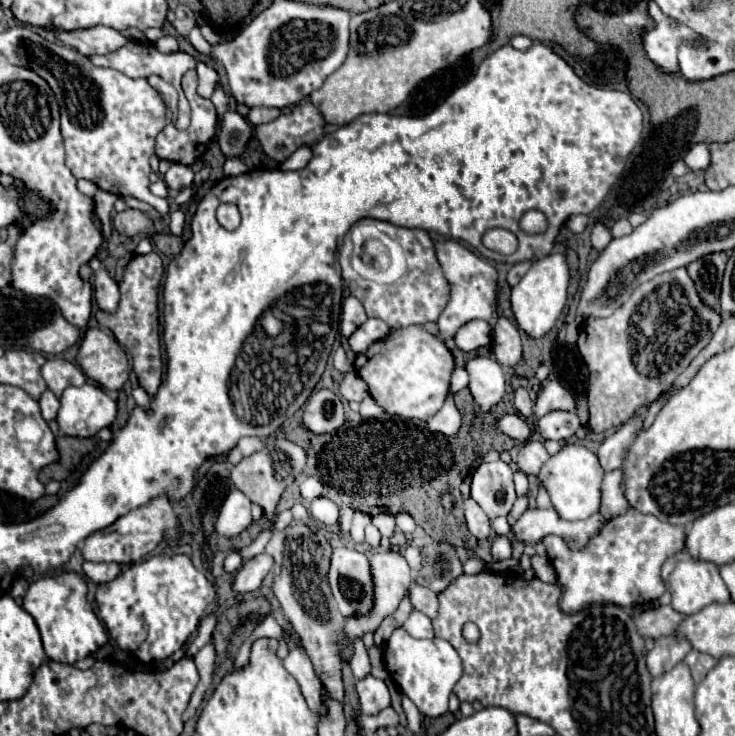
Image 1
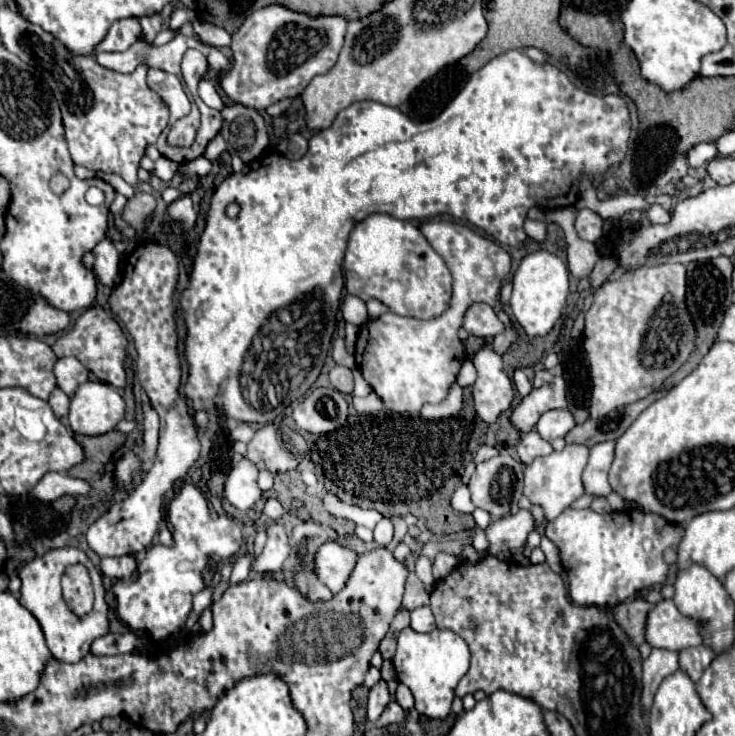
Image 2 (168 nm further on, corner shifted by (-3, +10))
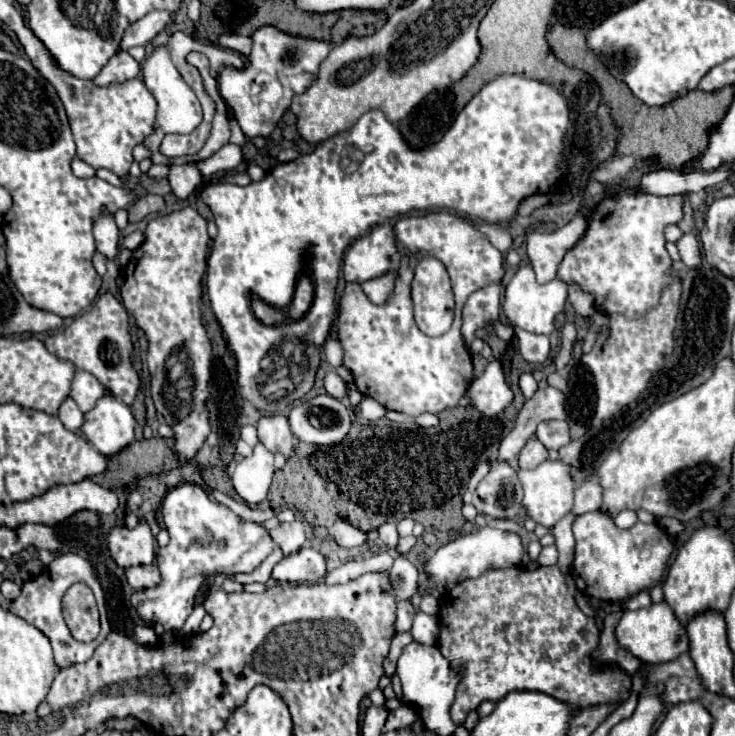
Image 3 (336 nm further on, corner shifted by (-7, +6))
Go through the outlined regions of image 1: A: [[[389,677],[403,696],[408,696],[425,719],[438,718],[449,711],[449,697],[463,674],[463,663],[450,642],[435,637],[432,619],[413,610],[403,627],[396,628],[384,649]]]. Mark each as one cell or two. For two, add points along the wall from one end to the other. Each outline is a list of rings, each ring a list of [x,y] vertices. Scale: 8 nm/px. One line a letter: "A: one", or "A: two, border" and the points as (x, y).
A: two, border (402, 627), (416, 638), (435, 637)

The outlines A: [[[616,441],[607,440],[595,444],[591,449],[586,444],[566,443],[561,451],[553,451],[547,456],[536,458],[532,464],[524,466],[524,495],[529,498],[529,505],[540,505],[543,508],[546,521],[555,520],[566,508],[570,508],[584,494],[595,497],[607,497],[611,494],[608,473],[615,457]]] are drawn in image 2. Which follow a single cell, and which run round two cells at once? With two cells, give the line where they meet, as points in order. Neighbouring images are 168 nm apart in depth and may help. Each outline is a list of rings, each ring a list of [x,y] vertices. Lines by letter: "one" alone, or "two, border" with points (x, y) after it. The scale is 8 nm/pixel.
A: two, border (591, 449), (581, 475), (583, 490), (586, 493)

